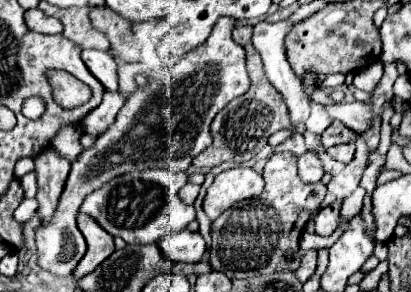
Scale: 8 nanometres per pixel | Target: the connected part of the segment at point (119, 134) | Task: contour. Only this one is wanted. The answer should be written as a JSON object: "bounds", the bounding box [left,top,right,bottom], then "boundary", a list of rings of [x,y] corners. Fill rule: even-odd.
{"bounds":[36,18,250,276],"boundary":[[[218,18],[204,44],[184,54],[174,72],[150,76],[148,84],[126,100],[114,124],[96,144],[76,158],[52,220],[36,228],[38,266],[42,270],[52,272],[54,276],[70,276],[72,268],[80,262],[80,256],[84,256],[84,236],[78,232],[76,216],[90,192],[132,170],[164,168],[170,172],[184,172],[192,158],[212,144],[210,124],[214,116],[232,98],[244,94],[250,84],[244,64],[246,52],[232,40],[232,28],[234,18]]]}

